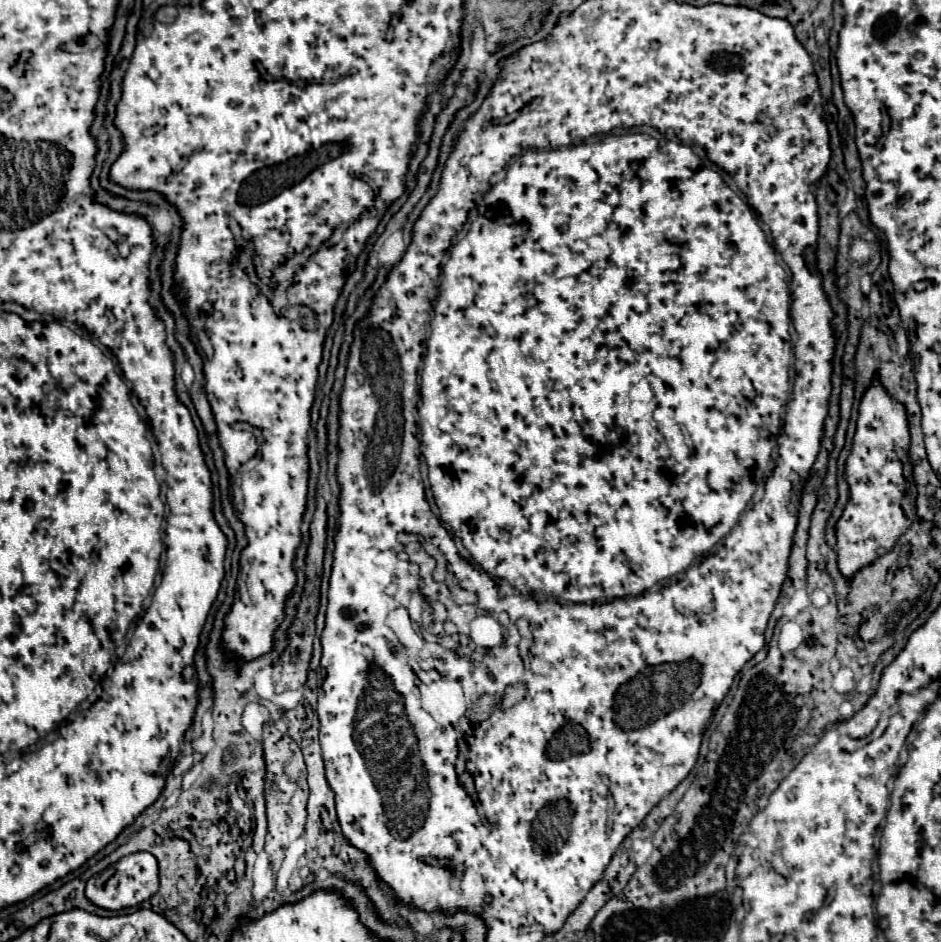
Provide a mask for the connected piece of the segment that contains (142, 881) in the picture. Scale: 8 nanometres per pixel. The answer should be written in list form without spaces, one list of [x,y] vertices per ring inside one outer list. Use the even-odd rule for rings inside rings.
[[[135,852],[119,862],[115,862],[111,868],[95,874],[87,882],[85,896],[99,908],[105,910],[121,910],[121,908],[131,908],[137,906],[145,900],[149,900],[159,888],[159,876],[157,876],[157,860],[149,852]]]

